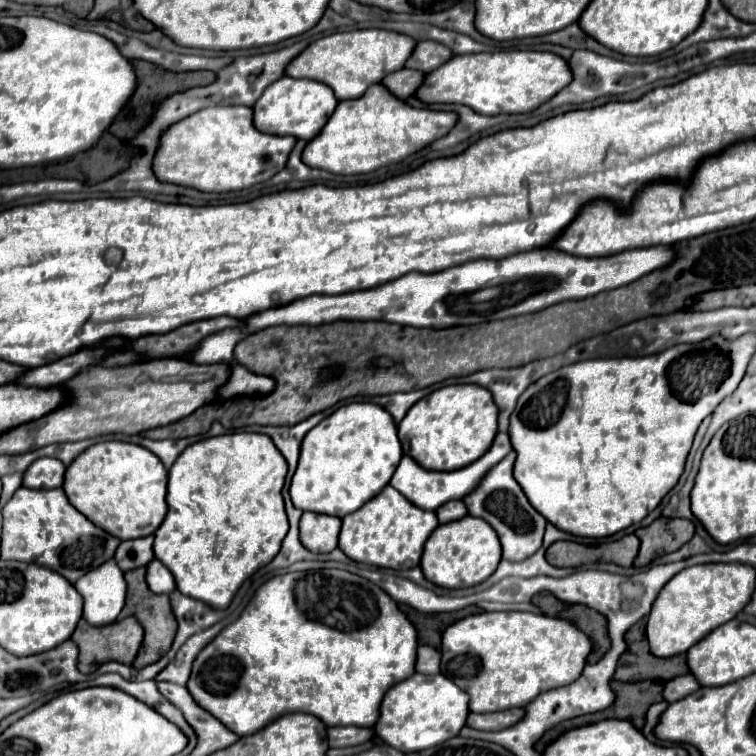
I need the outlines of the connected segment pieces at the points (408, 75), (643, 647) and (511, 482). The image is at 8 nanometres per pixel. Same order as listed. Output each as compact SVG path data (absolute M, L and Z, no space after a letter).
M402 68L402 70L396 70L396 72L388 74L386 78L382 78L382 86L386 86L388 92L394 94L396 98L406 100L422 84L422 78L424 78L424 74L420 74L418 70Z
M646 618L636 622L626 632L626 652L618 660L618 668L614 678L620 682L642 682L642 680L658 680L666 682L674 676L686 674L686 656L672 656L672 658L656 658L648 652L646 640Z
M510 452L496 466L492 466L480 480L478 488L474 488L474 492L466 494L464 504L466 504L470 516L484 518L496 530L496 534L502 542L502 558L520 562L520 560L532 556L540 548L546 518L528 502L520 484L514 480L514 476L512 476L514 458L516 458L516 454Z

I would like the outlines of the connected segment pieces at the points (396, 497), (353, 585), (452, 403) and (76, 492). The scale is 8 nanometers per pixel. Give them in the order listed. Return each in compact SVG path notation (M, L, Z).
M386 486L376 498L372 498L360 510L344 518L344 532L340 530L338 548L344 550L344 554L356 562L392 570L406 570L420 564L424 542L436 526L436 512L412 506L412 502L408 502L398 490Z
M326 568L326 570L320 570L320 572L306 572L306 574L292 572L292 574L284 574L284 576L274 576L268 582L264 582L254 592L248 606L242 610L242 614L232 624L228 624L210 644L206 644L200 650L200 654L196 656L196 660L192 664L192 674L190 674L190 680L188 680L186 688L192 694L192 698L196 700L198 706L202 706L206 712L210 712L224 726L228 726L228 730L232 730L238 736L256 734L266 724L270 724L272 720L276 720L278 716L288 714L288 712L308 712L312 716L316 716L318 720L322 720L326 726L372 728L378 720L380 702L382 702L382 696L386 694L386 690L390 686L394 686L396 682L406 680L406 678L410 678L410 674L414 674L416 648L418 648L416 628L398 610L396 602L374 582L370 582L362 576L356 576L352 572L346 572L346 570L336 570L336 568Z
M456 384L434 390L430 396L418 400L408 410L404 420L398 424L398 436L404 454L416 458L416 462L420 462L420 466L424 466L426 470L460 470L472 464L488 450L488 446L492 446L492 438L496 436L496 420L498 420L498 410L488 390L476 384Z
M104 440L86 448L64 476L64 492L92 524L120 540L144 538L158 530L166 516L168 472L160 458L132 442Z

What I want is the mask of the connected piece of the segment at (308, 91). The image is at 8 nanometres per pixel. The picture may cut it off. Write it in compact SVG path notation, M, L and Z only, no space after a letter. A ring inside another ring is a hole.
M280 78L272 82L264 90L264 94L256 100L252 106L252 122L256 130L264 134L278 134L278 136L294 136L302 140L312 140L324 126L324 122L330 118L332 110L336 108L338 100L334 98L334 92L316 80L294 80L294 78Z

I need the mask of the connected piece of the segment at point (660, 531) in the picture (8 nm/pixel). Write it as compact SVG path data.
M658 518L634 532L640 538L640 552L634 566L646 566L660 554L678 550L694 536L694 524L684 518Z

